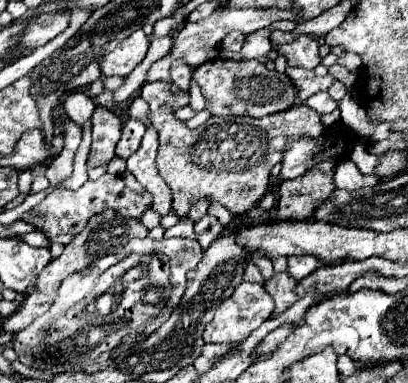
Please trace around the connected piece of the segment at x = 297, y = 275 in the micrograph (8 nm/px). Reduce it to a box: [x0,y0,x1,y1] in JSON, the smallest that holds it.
[289,257,321,281]

